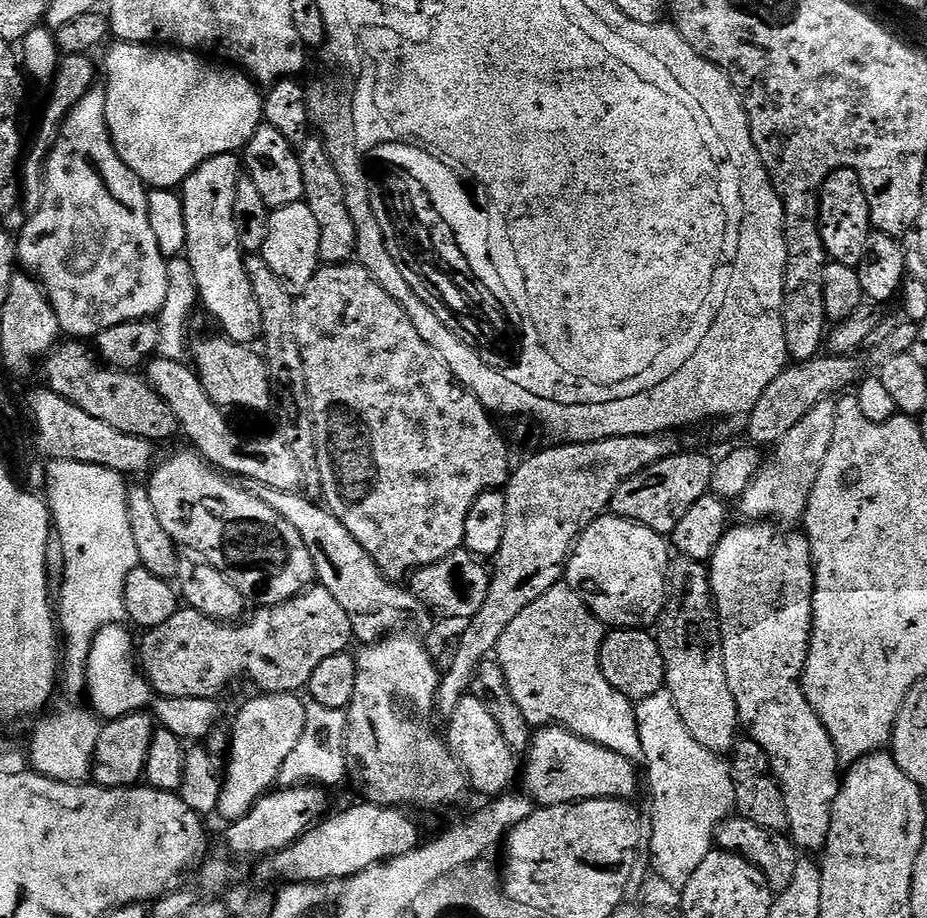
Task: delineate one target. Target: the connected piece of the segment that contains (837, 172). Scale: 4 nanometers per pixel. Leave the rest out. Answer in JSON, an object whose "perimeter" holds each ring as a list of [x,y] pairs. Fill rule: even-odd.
{"perimeter":[[[849,168],[831,169],[818,193],[818,240],[820,236],[821,246],[828,251],[827,259],[856,269],[862,262],[862,250],[866,250],[866,238],[873,230],[872,211],[858,174]]]}

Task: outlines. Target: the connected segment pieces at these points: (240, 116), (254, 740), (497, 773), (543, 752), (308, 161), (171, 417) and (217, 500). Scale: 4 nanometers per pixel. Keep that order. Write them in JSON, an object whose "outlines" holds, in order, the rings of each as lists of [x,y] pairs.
{"outlines":[[[[113,43],[104,68],[108,71],[106,122],[117,154],[134,170],[149,189],[175,189],[202,162],[227,152],[243,150],[262,126],[264,101],[262,92],[251,76],[232,66],[221,66],[211,59],[183,48]]],[[[270,692],[256,694],[253,700],[248,700],[241,706],[240,713],[237,714],[236,721],[232,724],[232,749],[228,752],[224,789],[216,807],[218,816],[221,816],[224,822],[242,818],[254,806],[254,802],[279,781],[282,762],[290,758],[294,746],[298,746],[299,740],[302,739],[302,730],[306,730],[308,704],[300,701],[300,698],[299,695],[290,692]]],[[[467,694],[458,702],[446,726],[448,748],[467,773],[469,785],[490,798],[506,792],[511,787],[516,758],[485,704],[477,696]]],[[[540,726],[535,729],[532,745],[528,747],[526,755],[523,757],[524,760],[524,788],[523,791],[527,793],[529,797],[537,805],[549,808],[550,806],[558,806],[559,804],[577,804],[583,800],[627,800],[633,799],[632,795],[640,788],[640,782],[642,786],[642,776],[636,773],[637,765],[633,761],[627,760],[622,754],[618,754],[614,750],[610,750],[606,746],[598,746],[594,742],[590,742],[586,738],[582,738],[578,734],[574,734],[569,728],[561,728],[559,726]]],[[[310,138],[298,151],[302,166],[303,203],[310,206],[318,222],[320,263],[324,266],[347,264],[356,254],[356,231],[354,218],[350,218],[350,206],[346,206],[346,190],[342,190],[342,178],[338,178],[338,170],[334,170],[334,162],[330,162],[330,154],[323,140]]],[[[84,342],[61,343],[52,349],[43,361],[43,383],[51,392],[65,396],[78,410],[86,410],[93,418],[114,426],[114,430],[122,430],[122,434],[134,434],[138,438],[146,438],[153,442],[168,440],[175,432],[181,431],[174,410],[161,398],[143,375],[136,372],[119,370],[103,370],[97,353]]],[[[187,451],[176,452],[169,460],[161,459],[151,469],[147,477],[149,480],[146,480],[150,502],[166,529],[166,534],[174,538],[176,545],[181,549],[189,548],[190,551],[197,552],[192,554],[203,563],[222,570],[222,574],[226,574],[226,578],[230,578],[230,582],[238,586],[244,597],[249,601],[257,600],[255,603],[260,606],[281,604],[313,587],[316,567],[306,542],[302,542],[302,534],[298,534],[298,530],[294,530],[294,526],[290,526],[290,522],[286,522],[286,518],[282,518],[278,510],[266,506],[266,502],[248,491],[247,487],[221,474],[199,452]]]]}

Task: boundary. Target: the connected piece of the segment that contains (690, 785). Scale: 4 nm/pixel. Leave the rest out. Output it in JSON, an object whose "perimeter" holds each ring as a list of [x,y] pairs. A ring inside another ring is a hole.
{"perimeter":[[[666,688],[639,701],[635,709],[642,758],[648,766],[646,782],[651,786],[653,800],[648,810],[654,826],[651,871],[678,890],[698,870],[706,854],[713,851],[717,829],[735,811],[732,771],[721,755],[695,741]]]}

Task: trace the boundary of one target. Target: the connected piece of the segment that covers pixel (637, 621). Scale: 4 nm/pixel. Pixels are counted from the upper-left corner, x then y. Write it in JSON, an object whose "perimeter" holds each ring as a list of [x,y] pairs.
{"perimeter":[[[615,514],[599,516],[576,539],[572,555],[568,557],[566,583],[584,600],[584,604],[601,624],[609,629],[639,628],[648,630],[655,625],[664,613],[664,603],[668,601],[668,566],[670,563],[670,544],[665,533],[650,530],[633,520]]]}

